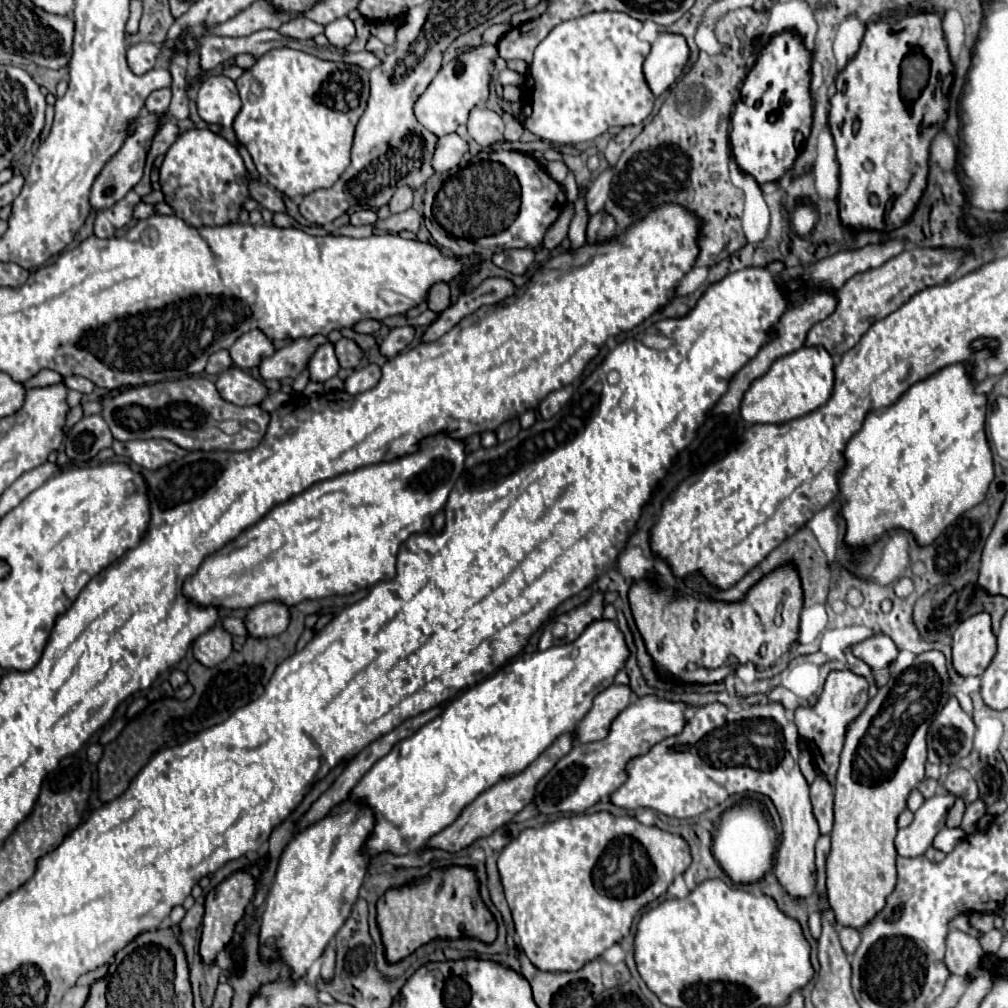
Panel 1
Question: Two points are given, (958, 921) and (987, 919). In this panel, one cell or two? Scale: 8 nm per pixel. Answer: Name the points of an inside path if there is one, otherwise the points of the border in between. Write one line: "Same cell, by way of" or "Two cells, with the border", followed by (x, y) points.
Two cells, with the border (970, 913), (971, 924), (975, 928), (977, 928), (977, 930), (980, 930), (984, 933)

